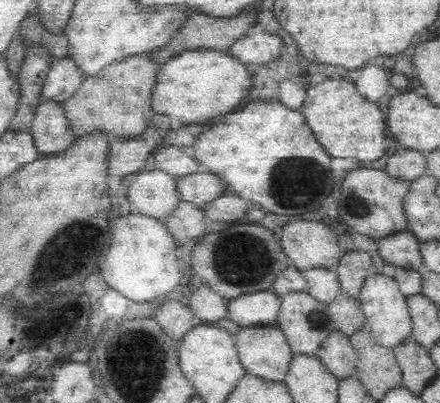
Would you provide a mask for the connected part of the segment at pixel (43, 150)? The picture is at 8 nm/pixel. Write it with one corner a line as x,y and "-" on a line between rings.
56,103
39,104
27,131
33,142
33,150
36,150
36,160
50,158
73,147
74,140
68,131
62,107

